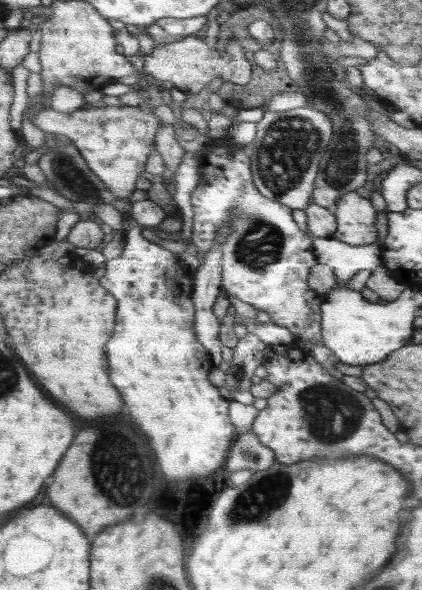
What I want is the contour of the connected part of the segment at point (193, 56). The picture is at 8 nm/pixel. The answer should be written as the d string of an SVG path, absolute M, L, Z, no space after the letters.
M195 35L184 37L181 41L158 44L149 55L144 56L143 61L144 73L156 79L153 81L155 86L164 81L171 81L176 89L191 94L206 93L211 80L218 77L225 82L245 85L251 80L254 71L249 55L237 39L229 41L223 51L217 51L209 47L205 38L201 39Z

